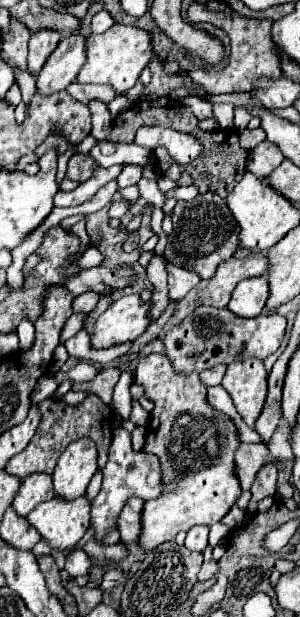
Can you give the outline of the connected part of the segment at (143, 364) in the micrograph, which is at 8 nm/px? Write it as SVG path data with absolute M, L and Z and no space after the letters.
M150 353L138 363L136 381L144 385L146 397L156 405L142 449L158 455L168 475L168 493L154 501L144 501L142 509L142 531L136 545L152 551L156 545L172 541L178 531L188 531L194 525L212 525L230 511L242 493L234 475L234 453L240 441L230 417L206 401L206 387L196 373L176 373L168 357Z

